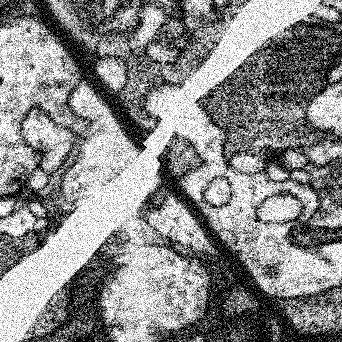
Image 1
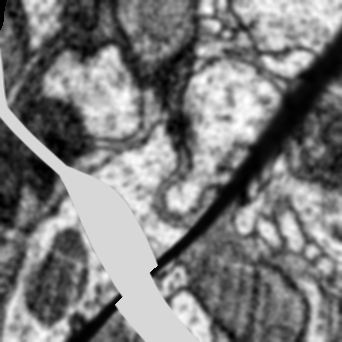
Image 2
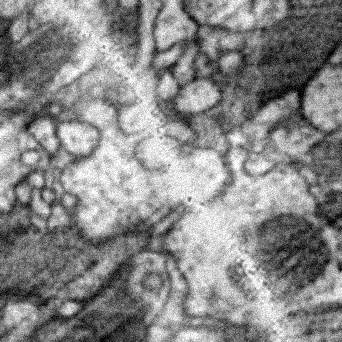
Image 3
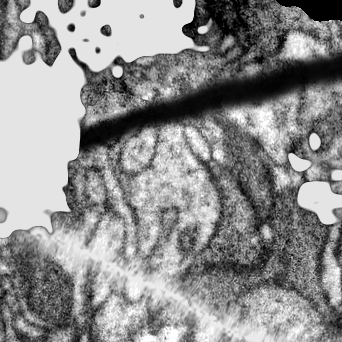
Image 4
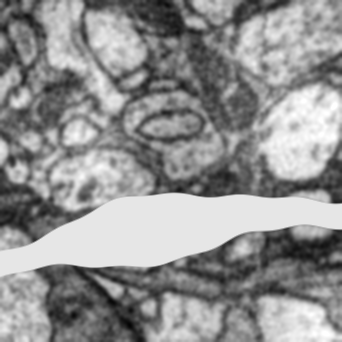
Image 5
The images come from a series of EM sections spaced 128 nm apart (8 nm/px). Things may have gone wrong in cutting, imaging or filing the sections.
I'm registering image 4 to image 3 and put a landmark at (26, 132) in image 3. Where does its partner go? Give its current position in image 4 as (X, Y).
(105, 293)

